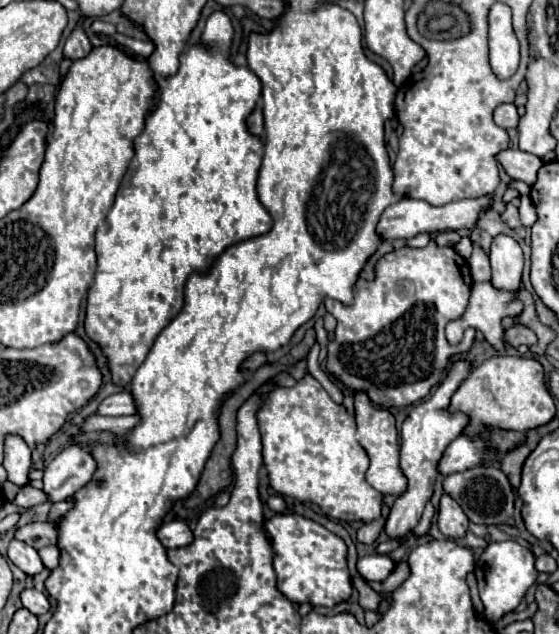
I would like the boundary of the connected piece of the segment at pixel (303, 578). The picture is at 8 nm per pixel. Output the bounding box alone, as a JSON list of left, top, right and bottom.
[263,513,353,607]

